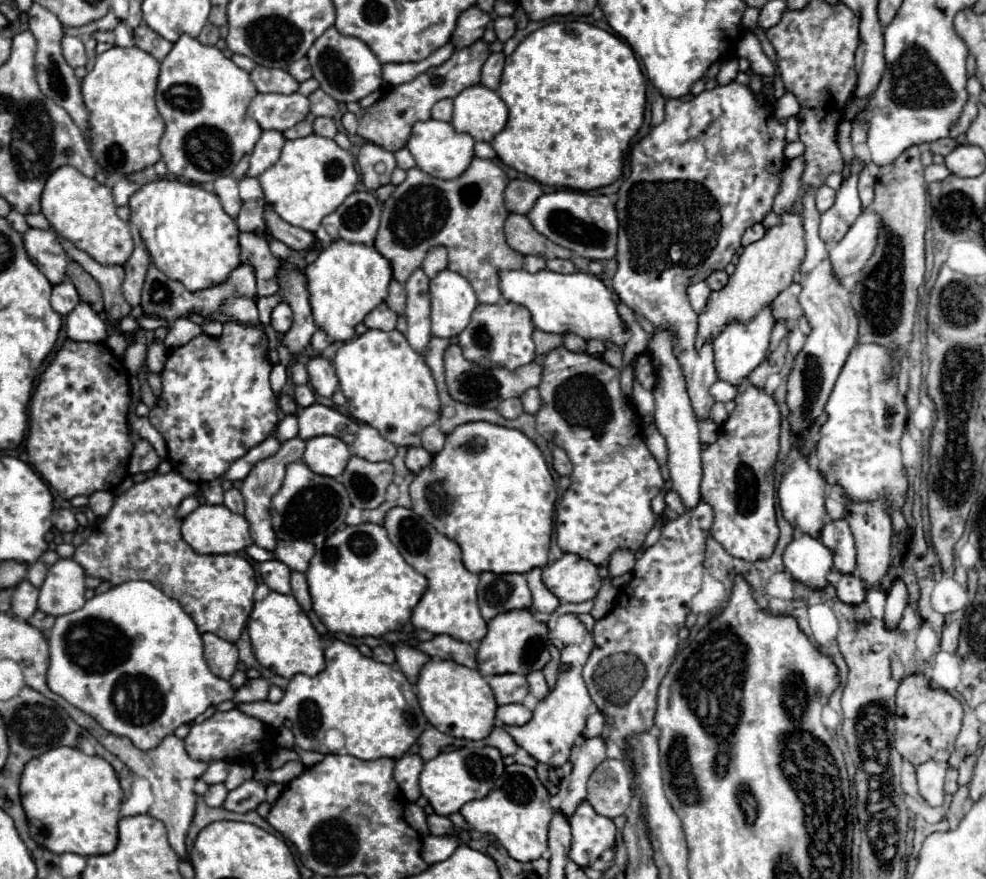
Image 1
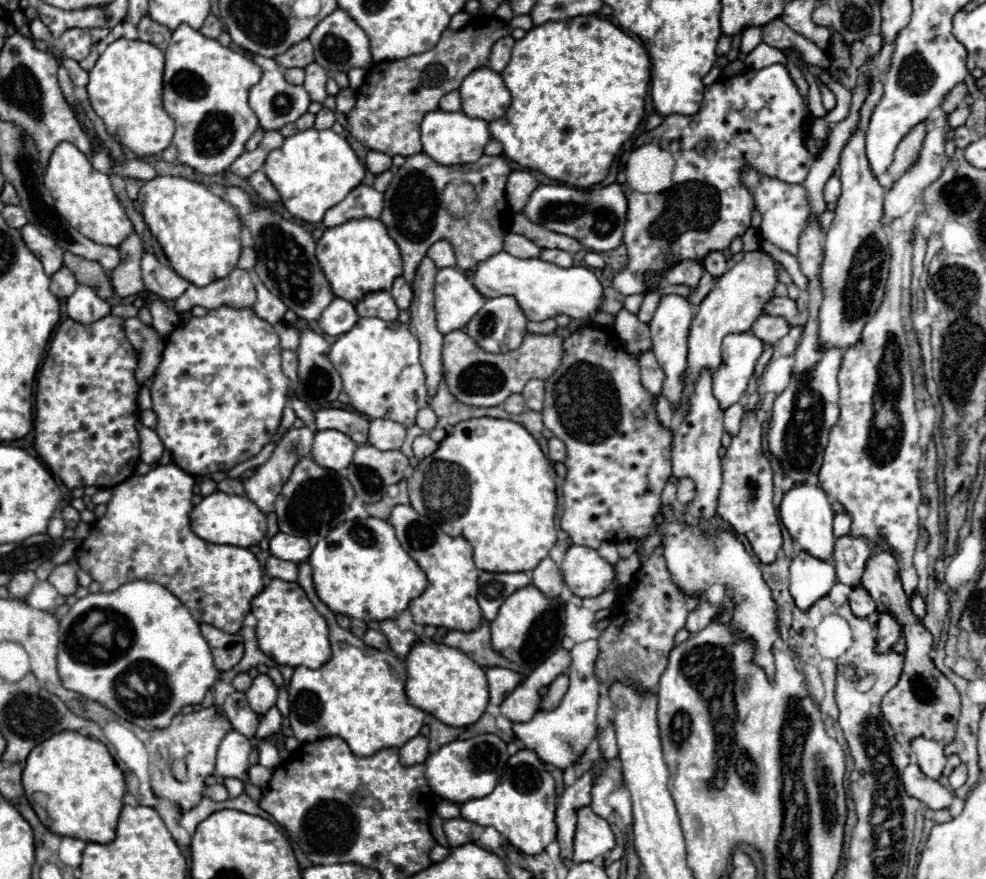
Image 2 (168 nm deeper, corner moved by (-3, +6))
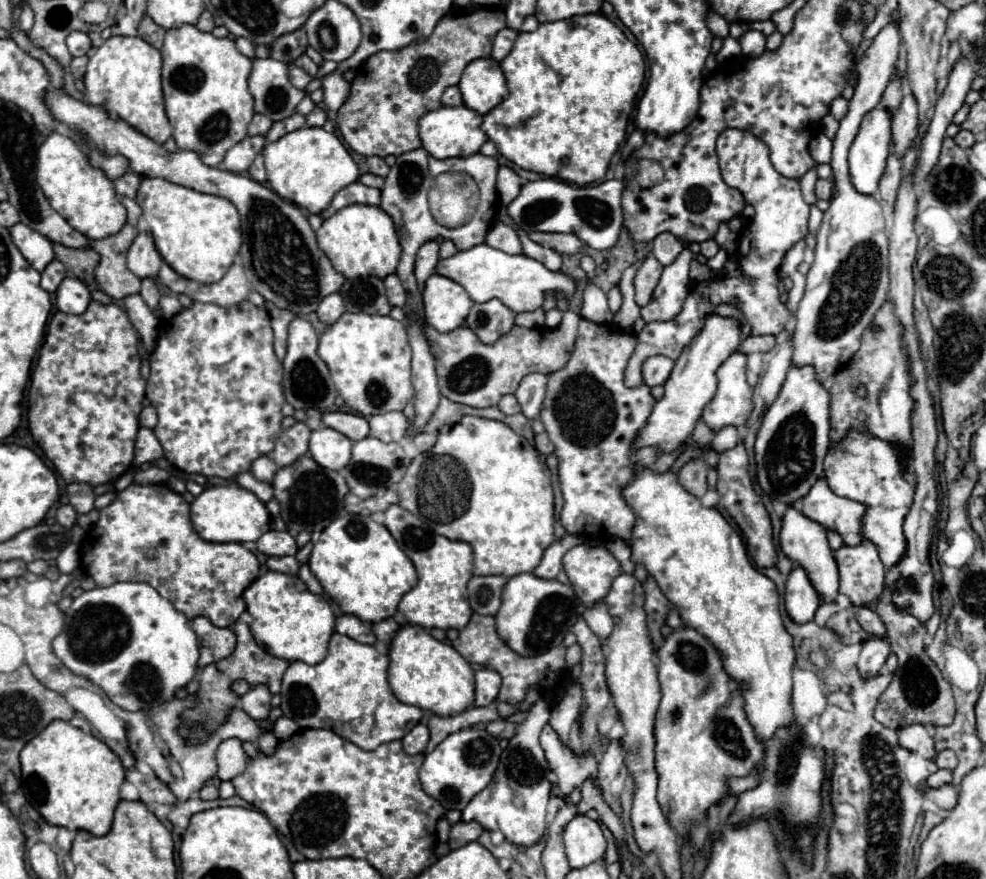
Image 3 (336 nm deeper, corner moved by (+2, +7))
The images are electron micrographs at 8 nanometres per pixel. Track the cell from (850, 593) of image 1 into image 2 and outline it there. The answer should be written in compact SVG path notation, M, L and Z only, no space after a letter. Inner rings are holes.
M856 587L850 591L850 601L848 601L852 613L856 617L868 617L876 611L876 603L874 599L868 595L868 591L864 591L864 587Z

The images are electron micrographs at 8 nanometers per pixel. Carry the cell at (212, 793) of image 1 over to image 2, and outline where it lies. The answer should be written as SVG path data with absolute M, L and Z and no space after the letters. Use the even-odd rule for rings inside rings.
M218 783L206 787L206 795L208 795L212 801L224 801L224 799L228 799L226 787L224 787L224 785L218 785Z

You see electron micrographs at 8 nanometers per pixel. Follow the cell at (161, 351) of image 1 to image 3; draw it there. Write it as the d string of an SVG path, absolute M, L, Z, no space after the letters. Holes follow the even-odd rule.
M145 278L145 280L143 280L143 288L141 288L139 294L141 294L141 298L145 300L145 304L147 304L153 312L157 312L159 300L161 300L161 292L159 292L159 288L157 288L157 282Z

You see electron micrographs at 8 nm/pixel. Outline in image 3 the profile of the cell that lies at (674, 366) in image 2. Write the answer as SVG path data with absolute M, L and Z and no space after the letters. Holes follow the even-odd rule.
M685 248L673 264L665 266L649 304L641 308L641 318L645 322L671 320L683 310L683 302L689 294L689 262L691 250Z

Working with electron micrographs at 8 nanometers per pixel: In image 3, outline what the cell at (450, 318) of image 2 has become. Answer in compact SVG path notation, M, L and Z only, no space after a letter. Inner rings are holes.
M433 274L427 280L423 304L425 304L425 322L439 332L451 332L465 322L473 306L473 300L463 290L463 286L459 286L451 278Z

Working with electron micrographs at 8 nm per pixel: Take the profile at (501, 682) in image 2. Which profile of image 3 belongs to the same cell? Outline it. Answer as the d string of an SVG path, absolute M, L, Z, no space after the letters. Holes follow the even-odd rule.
M481 668L475 674L475 706L489 706L499 694L501 678L491 668Z

